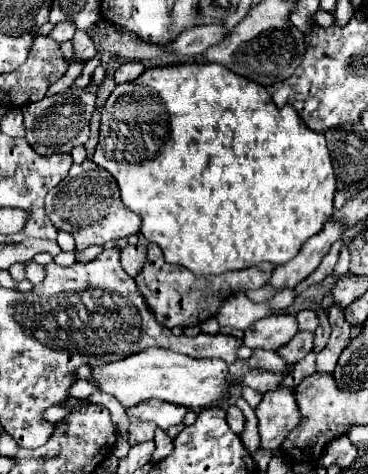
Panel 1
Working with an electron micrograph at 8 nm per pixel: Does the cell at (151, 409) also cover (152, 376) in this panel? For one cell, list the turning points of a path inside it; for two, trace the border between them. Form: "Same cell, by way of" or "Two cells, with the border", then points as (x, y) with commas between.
Two cells, with the border (124, 407), (132, 407), (136, 404), (145, 402), (146, 400), (158, 399), (163, 400), (164, 402), (177, 404), (181, 407), (186, 407), (189, 409)

